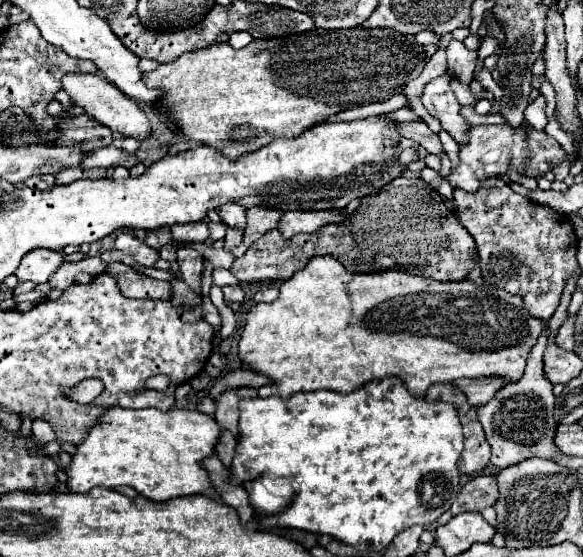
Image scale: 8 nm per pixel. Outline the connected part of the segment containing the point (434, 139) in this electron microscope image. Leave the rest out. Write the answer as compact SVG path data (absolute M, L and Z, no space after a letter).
M423 119L409 121L409 123L399 123L397 131L401 131L403 137L413 139L415 143L419 143L427 153L441 155L441 151L443 151L443 145L441 145L439 137L427 127L427 123Z

